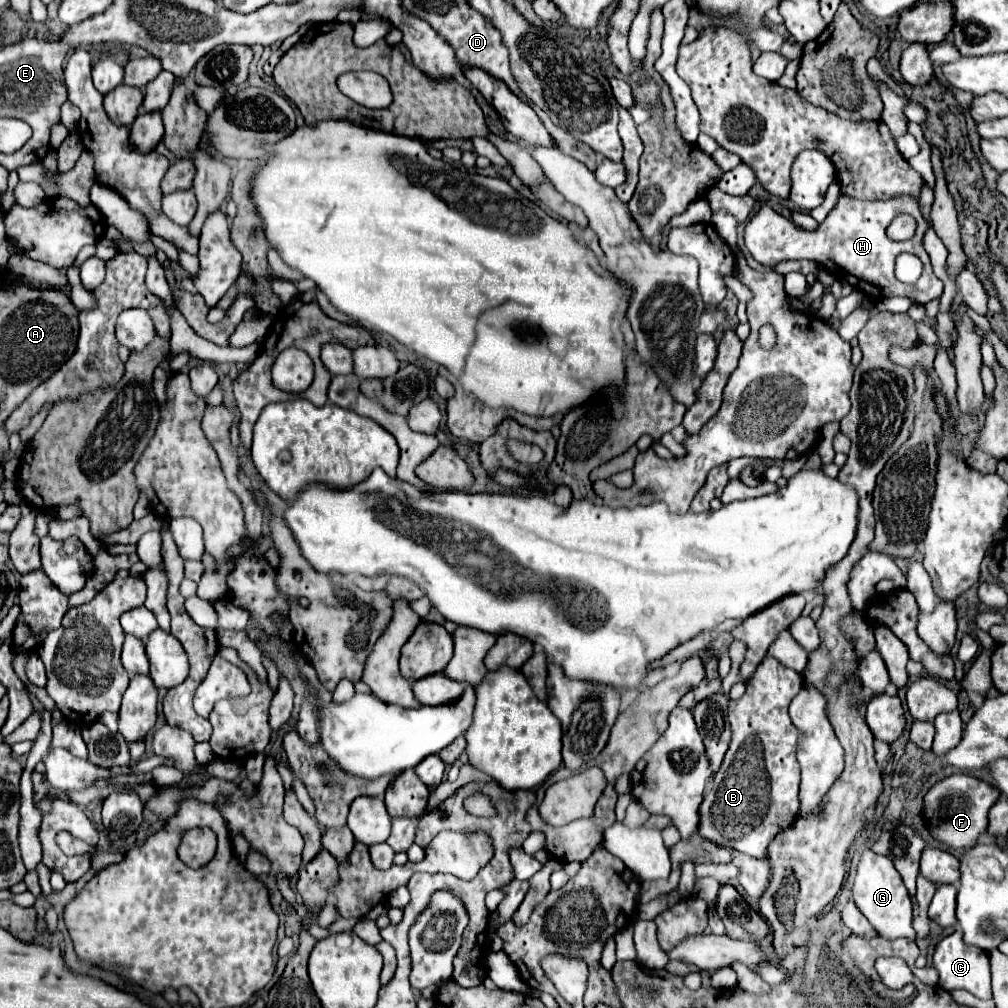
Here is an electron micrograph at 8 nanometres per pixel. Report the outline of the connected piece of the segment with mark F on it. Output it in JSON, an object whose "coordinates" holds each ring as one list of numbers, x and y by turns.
{"coordinates":[[957,774,937,782,925,796,923,818,931,834,951,848,971,848,987,832,987,812,997,802,999,790,985,780,957,780]]}

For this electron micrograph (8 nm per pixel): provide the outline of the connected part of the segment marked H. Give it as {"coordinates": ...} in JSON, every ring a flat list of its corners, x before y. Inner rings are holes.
{"coordinates":[[841,196,837,206,829,212,825,222,815,232,807,232,795,226,791,220,771,210,767,204,763,204,761,210,749,220,745,228,745,246,759,264,769,268,777,266,783,260,813,260,821,264,829,274,833,274,833,270,839,270,841,274,849,274,851,278,859,280,851,284,863,292,865,292,865,284,869,284,877,288,879,298,907,296,917,300,919,304,927,304,933,298,941,296,943,282,933,274,929,256,921,244,925,230,927,230,927,222,923,220,919,212,919,204,913,198,903,196,903,198,871,202,871,200,855,200,855,198],[899,214,911,214,917,220,915,236,903,242,895,242,885,234,889,222],[903,252,915,254,923,262,923,274,915,284,903,284,895,278,895,258]]}

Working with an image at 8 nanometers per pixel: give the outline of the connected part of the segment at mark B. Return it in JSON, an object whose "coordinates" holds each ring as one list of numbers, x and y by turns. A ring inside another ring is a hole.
{"coordinates":[[765,656,753,678,747,682,747,692,743,698,729,702,729,722,733,730,731,744,699,808,701,822,697,832,705,840,721,844,729,852,735,850,753,858,767,858,767,846,773,842,773,838,795,822,799,814,799,764,795,758,797,730,791,724,787,710,791,700,803,688,804,682,804,677,799,676,795,670,783,666,773,656]]}

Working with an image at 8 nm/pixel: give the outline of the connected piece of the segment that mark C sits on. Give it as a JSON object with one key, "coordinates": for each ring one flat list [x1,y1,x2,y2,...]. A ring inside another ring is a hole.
{"coordinates":[[955,930,947,938,943,938,933,954,933,968,939,972,939,986,945,990,963,988,977,998,991,998,991,972,989,956,985,950,977,946,965,946,961,938,961,930]]}

